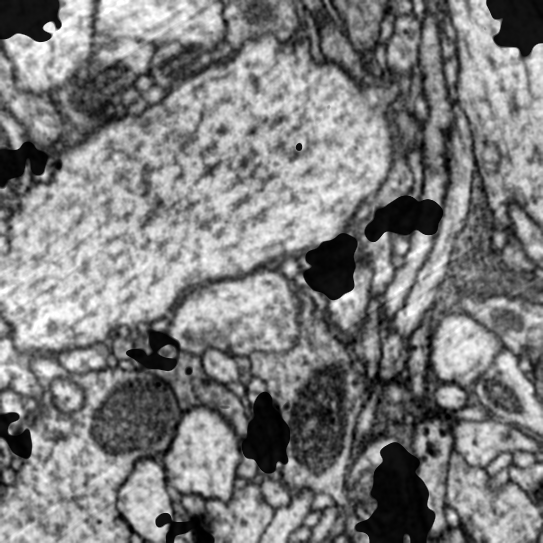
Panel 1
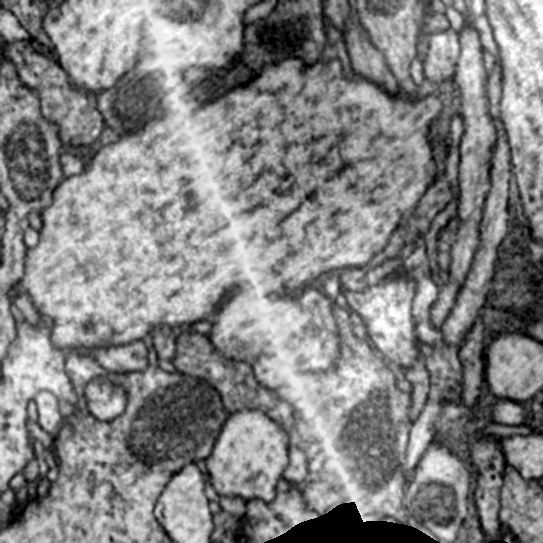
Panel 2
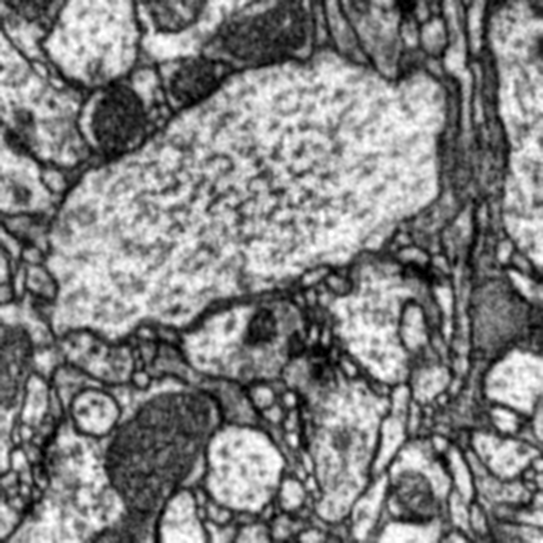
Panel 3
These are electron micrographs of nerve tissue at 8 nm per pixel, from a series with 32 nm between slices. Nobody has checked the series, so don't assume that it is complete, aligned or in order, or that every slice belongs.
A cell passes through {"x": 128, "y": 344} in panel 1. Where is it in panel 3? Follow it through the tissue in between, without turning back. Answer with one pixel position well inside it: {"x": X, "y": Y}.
{"x": 147, "y": 348}

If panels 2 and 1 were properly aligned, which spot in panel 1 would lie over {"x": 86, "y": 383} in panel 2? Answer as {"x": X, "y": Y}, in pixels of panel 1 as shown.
{"x": 48, "y": 380}

